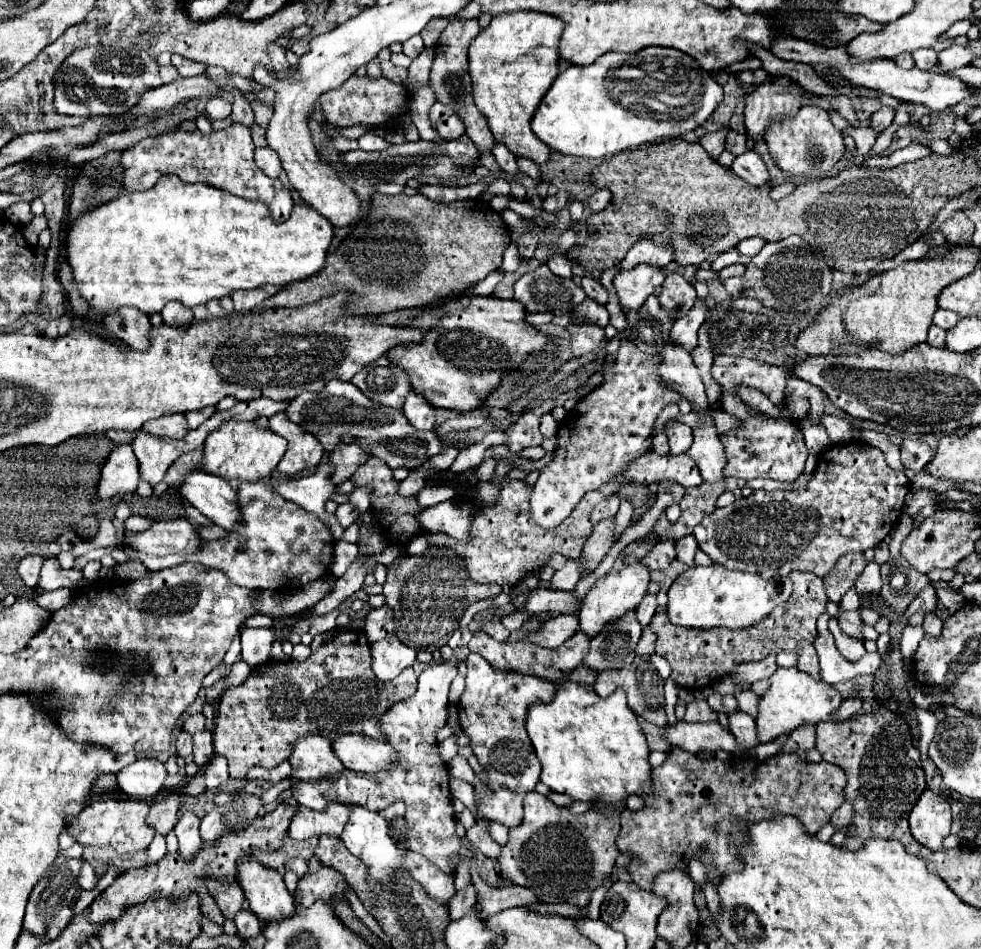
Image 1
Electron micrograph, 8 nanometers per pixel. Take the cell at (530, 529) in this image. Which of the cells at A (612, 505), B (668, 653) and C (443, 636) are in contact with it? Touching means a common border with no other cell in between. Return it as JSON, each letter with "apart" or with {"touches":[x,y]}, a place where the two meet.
{"A":{"touches":[595,506]},"B":"apart","C":{"touches":[465,565]}}

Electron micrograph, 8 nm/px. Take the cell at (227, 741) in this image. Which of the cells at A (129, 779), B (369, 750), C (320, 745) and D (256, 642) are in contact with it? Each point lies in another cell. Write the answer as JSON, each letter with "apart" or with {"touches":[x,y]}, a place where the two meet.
{"A":"apart","B":{"touches":[357,733]},"C":{"touches":[306,735]},"D":{"touches":[261,664]}}

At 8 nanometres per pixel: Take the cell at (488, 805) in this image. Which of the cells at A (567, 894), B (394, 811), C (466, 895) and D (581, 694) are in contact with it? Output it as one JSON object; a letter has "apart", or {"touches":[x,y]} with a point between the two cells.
{"A":{"touches":[523,810]},"B":"apart","C":"apart","D":{"touches":[528,733]}}

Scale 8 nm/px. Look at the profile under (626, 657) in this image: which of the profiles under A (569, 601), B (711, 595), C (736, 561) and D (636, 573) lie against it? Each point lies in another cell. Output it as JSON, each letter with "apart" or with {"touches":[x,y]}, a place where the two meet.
{"A":"apart","B":"apart","C":"apart","D":{"touches":[612,622]}}

